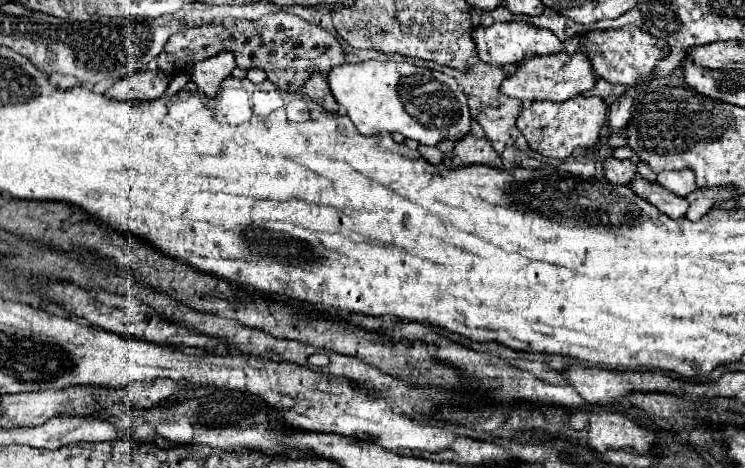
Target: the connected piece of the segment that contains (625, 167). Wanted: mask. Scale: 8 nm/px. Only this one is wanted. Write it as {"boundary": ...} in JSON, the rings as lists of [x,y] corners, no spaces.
{"boundary":[[[608,156],[604,160],[604,176],[608,182],[628,186],[634,174],[636,174],[636,166],[630,160],[618,160],[614,156]]]}

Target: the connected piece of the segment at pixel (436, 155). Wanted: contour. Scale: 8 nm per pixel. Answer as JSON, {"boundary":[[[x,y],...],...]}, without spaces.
{"boundary":[[[418,146],[418,152],[420,152],[422,158],[428,160],[430,164],[440,164],[442,158],[444,158],[438,148],[430,148],[430,146]]]}

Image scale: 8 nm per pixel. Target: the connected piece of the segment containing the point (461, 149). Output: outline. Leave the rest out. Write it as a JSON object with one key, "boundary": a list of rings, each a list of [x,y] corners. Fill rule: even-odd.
{"boundary":[[[472,132],[466,136],[466,140],[460,140],[454,146],[454,152],[450,158],[444,158],[446,168],[462,168],[472,164],[484,164],[492,168],[504,168],[502,158],[494,152],[492,144],[488,140],[476,138]]]}

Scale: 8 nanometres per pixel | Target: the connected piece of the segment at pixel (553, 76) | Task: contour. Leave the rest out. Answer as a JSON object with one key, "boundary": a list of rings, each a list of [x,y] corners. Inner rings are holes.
{"boundary":[[[558,52],[550,56],[538,56],[520,62],[520,70],[516,74],[510,74],[504,82],[500,92],[518,98],[522,102],[532,102],[532,100],[550,100],[550,102],[564,102],[572,96],[584,94],[596,86],[596,76],[590,64],[590,58],[584,52]]]}

